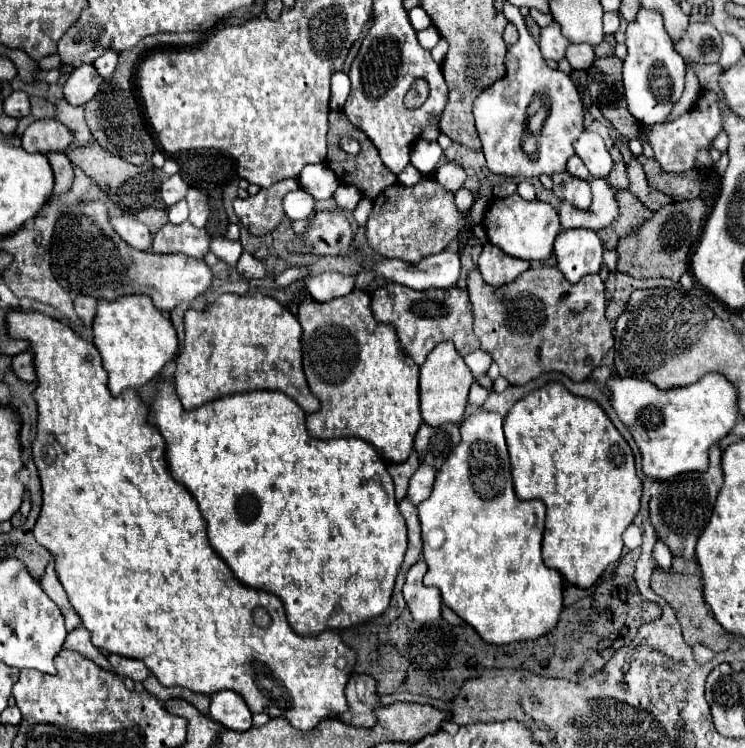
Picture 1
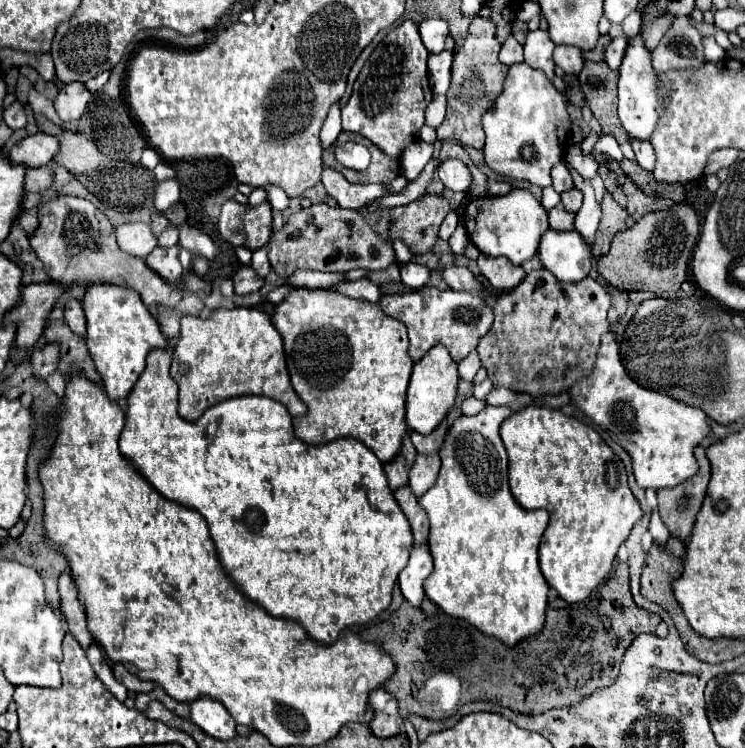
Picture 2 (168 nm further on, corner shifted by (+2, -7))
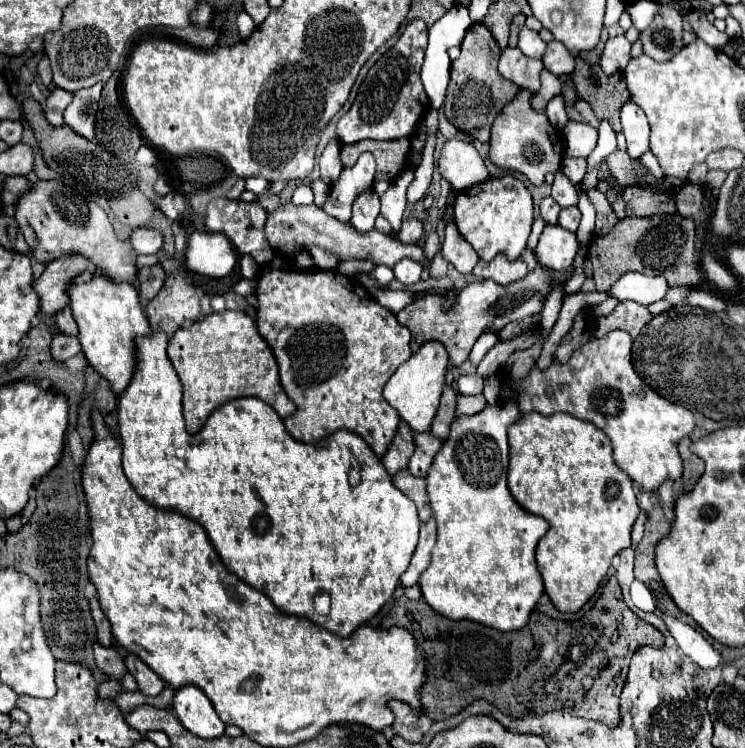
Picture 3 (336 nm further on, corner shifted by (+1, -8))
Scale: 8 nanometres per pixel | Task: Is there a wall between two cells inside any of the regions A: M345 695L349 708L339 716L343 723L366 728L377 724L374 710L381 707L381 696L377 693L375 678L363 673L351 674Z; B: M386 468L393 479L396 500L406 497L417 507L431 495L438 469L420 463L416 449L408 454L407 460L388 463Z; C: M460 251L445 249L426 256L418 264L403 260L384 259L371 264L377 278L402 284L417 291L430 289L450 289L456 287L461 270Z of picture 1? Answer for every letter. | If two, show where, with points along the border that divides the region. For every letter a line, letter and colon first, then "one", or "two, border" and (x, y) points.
A: one
B: two, border (420, 463), (408, 479), (406, 497)
C: one

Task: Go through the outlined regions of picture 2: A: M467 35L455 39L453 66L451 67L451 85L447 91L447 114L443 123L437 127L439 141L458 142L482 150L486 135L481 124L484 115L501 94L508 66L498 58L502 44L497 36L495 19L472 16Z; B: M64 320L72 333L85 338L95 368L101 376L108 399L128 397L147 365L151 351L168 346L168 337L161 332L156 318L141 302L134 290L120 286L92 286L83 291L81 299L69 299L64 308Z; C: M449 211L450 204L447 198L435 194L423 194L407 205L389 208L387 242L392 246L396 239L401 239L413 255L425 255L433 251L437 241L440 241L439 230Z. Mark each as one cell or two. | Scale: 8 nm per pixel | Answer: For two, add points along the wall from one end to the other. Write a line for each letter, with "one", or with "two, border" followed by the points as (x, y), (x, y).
A: one
B: two, border (80, 300), (86, 323), (84, 336)
C: one

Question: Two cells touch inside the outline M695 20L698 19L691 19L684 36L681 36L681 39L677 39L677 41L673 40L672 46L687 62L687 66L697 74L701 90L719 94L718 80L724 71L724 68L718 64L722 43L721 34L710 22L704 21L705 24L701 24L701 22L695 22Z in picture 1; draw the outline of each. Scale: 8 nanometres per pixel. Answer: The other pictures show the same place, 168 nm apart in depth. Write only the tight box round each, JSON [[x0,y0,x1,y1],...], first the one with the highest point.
[[672,19,722,65],[687,62,724,94]]

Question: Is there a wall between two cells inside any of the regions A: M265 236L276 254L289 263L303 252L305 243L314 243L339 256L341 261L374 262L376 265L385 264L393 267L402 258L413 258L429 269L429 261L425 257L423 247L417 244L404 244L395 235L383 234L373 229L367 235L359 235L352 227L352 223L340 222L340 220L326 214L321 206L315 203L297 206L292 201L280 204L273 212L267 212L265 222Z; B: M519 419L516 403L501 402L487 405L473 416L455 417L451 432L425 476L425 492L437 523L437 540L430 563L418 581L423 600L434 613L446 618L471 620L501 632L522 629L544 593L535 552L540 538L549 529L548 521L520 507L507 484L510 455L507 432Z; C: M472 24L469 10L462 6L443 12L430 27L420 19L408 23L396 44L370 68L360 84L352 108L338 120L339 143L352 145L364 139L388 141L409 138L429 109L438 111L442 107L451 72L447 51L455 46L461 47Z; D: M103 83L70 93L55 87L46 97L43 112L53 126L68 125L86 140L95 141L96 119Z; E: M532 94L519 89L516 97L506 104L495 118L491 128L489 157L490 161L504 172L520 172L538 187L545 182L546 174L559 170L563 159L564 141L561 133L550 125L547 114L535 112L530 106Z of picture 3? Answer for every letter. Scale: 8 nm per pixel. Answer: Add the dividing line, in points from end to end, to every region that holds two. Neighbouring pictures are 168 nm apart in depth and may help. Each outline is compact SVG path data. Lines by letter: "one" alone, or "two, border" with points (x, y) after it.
A: one
B: one
C: two, border (429, 27), (428, 41), (420, 71), (420, 79), (428, 98), (429, 108)
D: two, border (74, 93), (73, 98), (62, 112), (65, 124)
E: one

